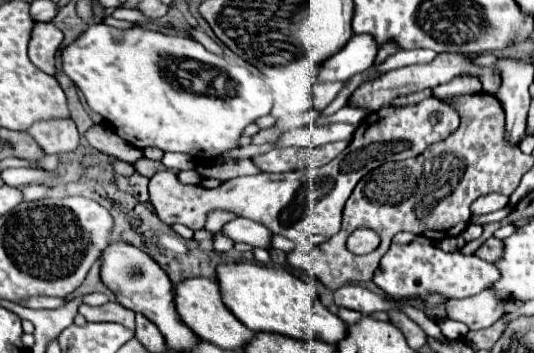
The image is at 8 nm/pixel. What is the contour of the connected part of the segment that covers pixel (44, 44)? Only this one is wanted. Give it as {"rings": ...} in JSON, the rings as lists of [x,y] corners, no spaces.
{"rings":[[[36,23],[30,45],[28,45],[28,55],[30,61],[42,69],[48,75],[56,75],[56,51],[60,49],[64,41],[64,33],[56,29],[52,23]]]}

